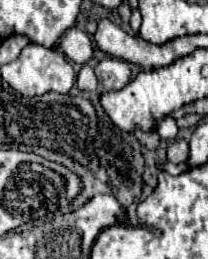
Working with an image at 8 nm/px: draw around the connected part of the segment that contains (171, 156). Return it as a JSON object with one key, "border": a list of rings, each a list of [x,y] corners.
{"border":[[[173,141],[173,145],[169,145],[167,149],[167,159],[173,161],[173,163],[185,163],[189,157],[189,147],[187,147],[187,141]]]}

